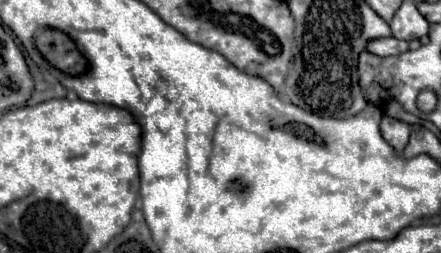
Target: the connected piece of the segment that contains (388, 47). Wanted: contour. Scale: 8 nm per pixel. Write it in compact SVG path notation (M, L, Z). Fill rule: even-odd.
M384 38L384 40L372 40L368 44L368 50L376 56L400 56L408 50L408 42L396 40L396 38Z

